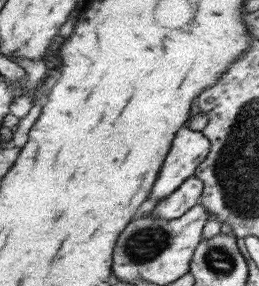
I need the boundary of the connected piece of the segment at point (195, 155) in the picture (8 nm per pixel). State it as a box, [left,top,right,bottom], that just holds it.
[155,126,212,206]

